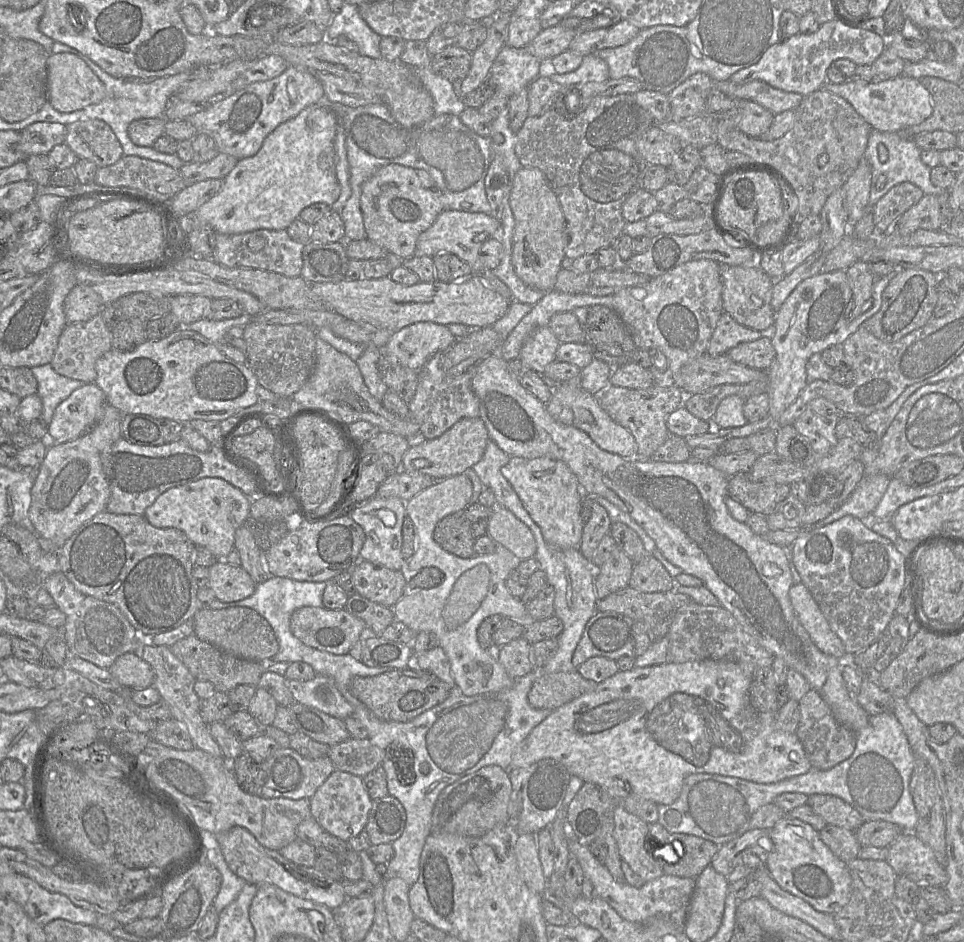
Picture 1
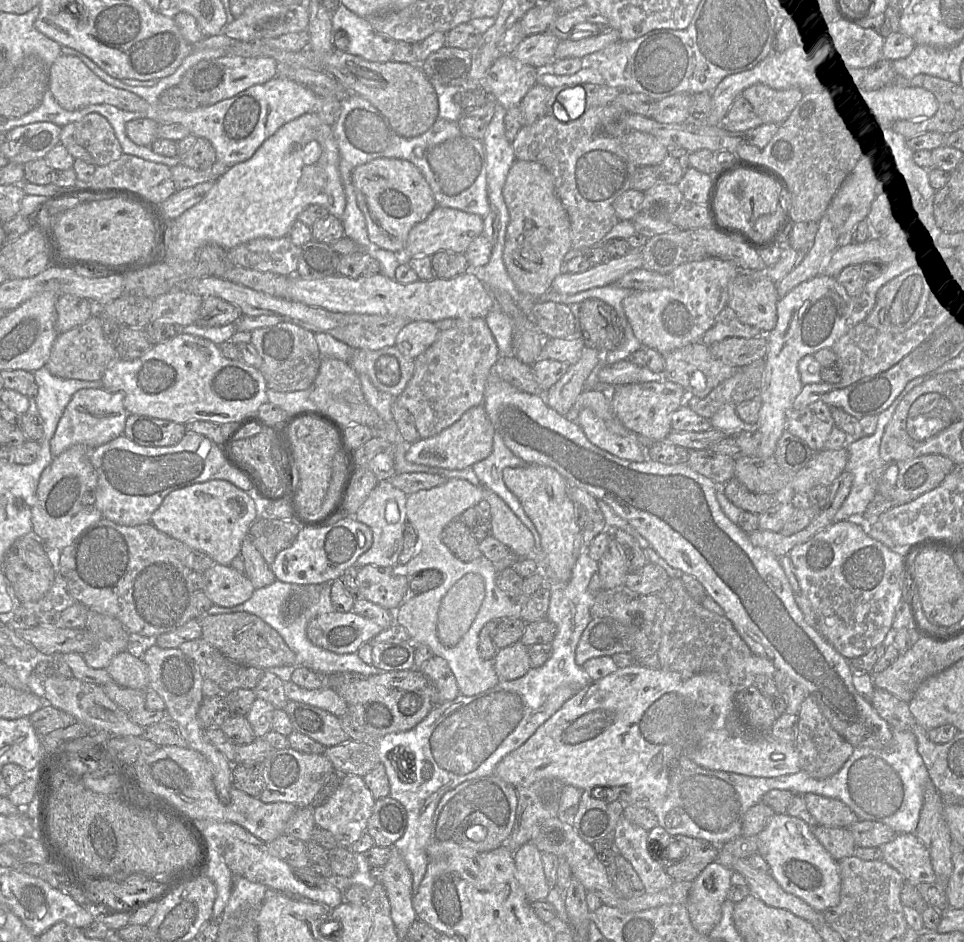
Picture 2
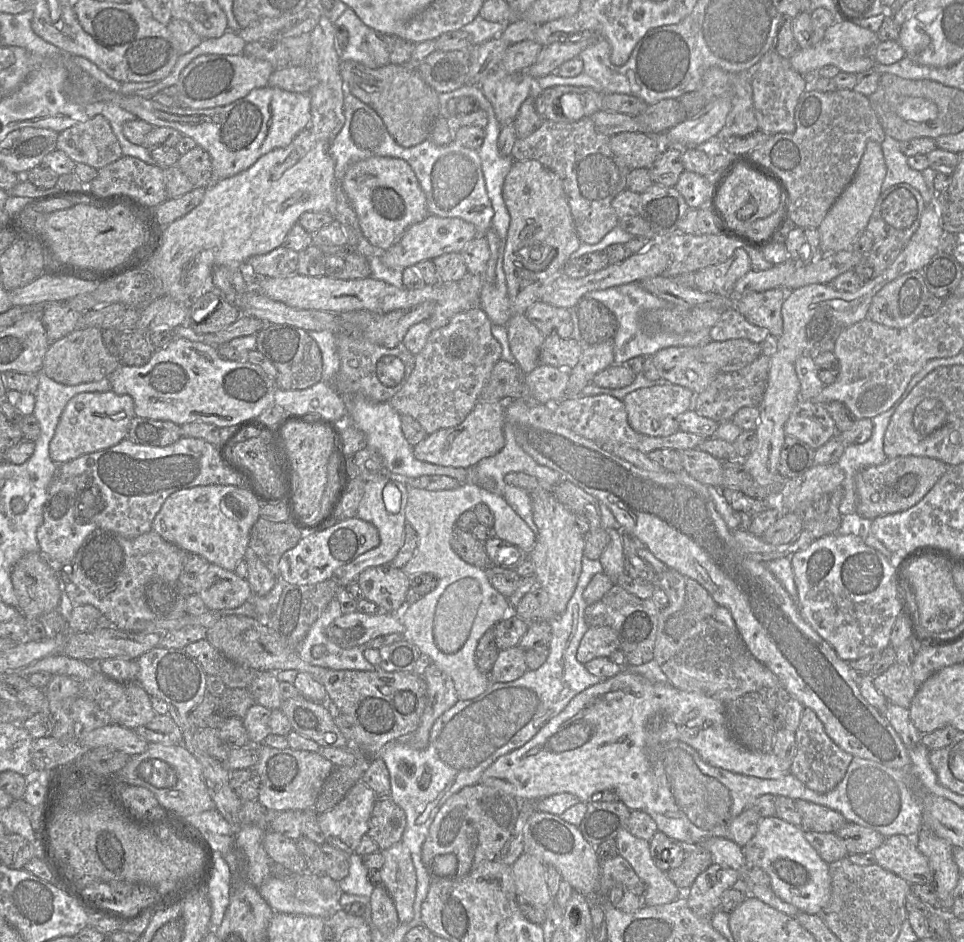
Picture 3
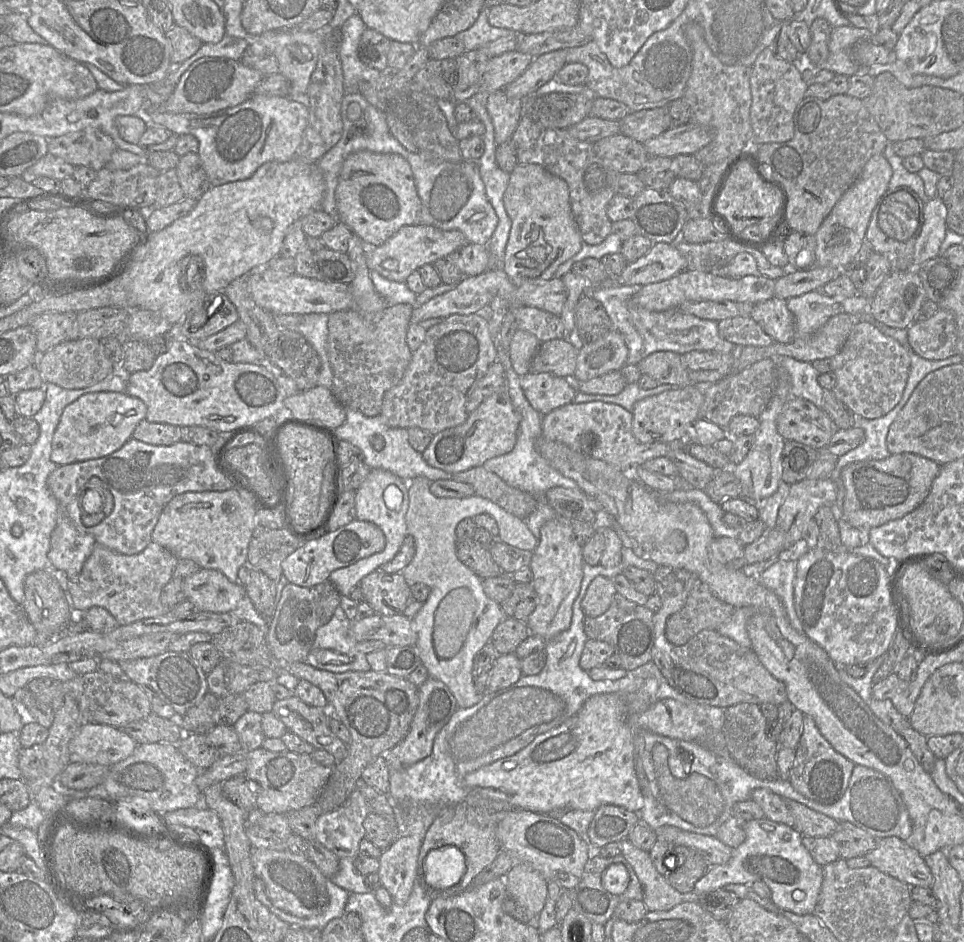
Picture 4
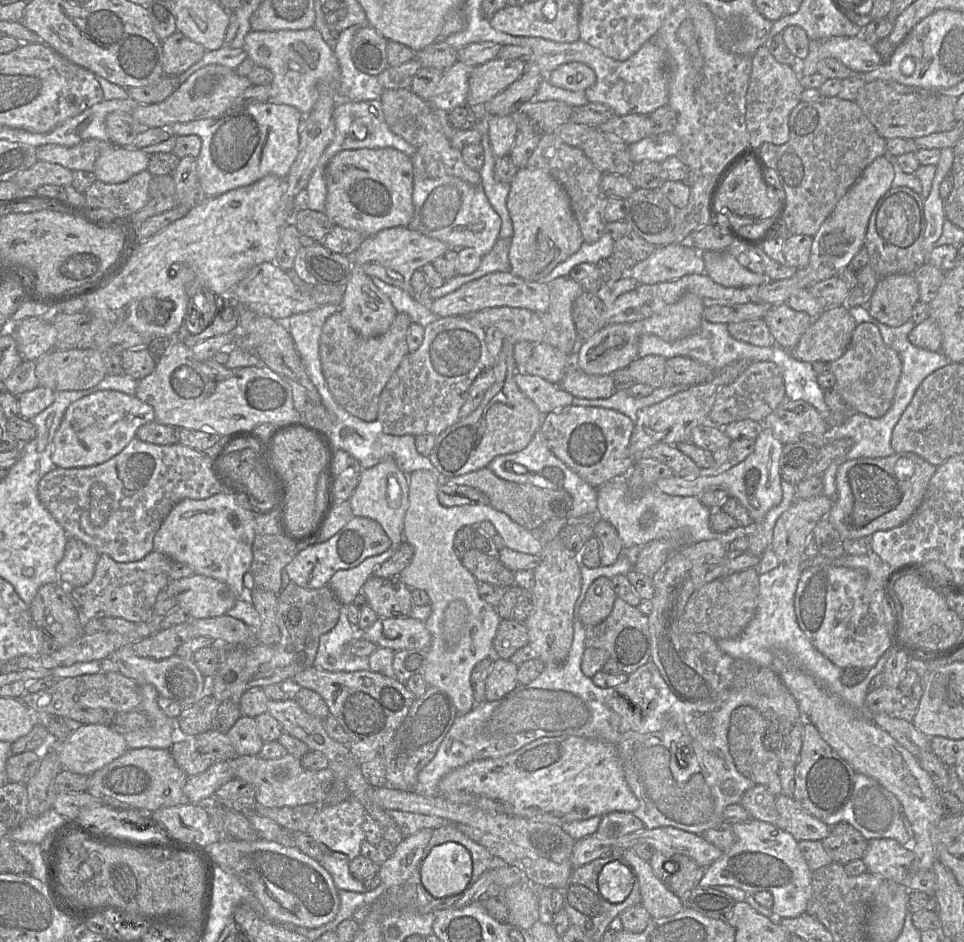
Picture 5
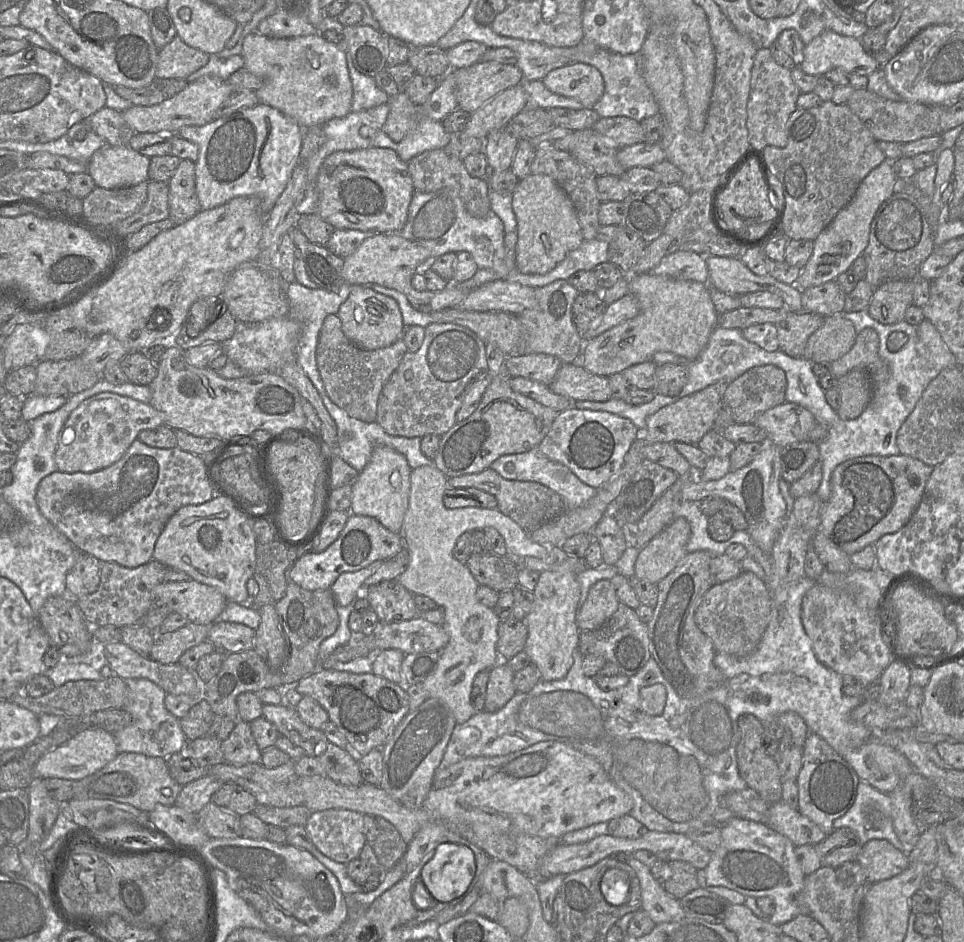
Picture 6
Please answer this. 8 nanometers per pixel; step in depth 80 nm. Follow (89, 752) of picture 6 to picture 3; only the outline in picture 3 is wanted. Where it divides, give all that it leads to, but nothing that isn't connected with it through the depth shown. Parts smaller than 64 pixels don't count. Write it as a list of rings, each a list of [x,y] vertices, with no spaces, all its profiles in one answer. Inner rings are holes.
[[[109,724],[93,730],[79,729],[80,746],[86,750],[108,747],[122,751],[129,756],[143,753],[148,742],[139,737],[133,729]]]

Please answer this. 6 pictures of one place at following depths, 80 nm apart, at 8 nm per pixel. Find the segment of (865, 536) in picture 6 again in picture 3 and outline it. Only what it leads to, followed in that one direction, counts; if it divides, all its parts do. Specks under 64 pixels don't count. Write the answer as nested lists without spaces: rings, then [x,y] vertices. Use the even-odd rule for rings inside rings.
[[[902,456],[881,465],[859,470],[854,478],[856,485],[856,511],[860,517],[874,520],[877,517],[907,510],[917,504],[946,472],[948,465],[925,456]]]

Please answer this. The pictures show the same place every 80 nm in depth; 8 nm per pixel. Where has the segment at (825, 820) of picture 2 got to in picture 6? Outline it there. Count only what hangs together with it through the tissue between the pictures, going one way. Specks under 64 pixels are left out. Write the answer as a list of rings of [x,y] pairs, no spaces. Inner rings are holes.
[[[783,800],[771,805],[766,825],[786,836],[795,846],[817,845],[827,837],[818,825]]]

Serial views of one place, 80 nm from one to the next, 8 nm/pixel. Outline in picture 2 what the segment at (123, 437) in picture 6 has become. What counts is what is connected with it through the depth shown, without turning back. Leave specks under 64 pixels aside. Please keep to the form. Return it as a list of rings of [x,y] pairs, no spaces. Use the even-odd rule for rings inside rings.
[[[85,388],[77,391],[66,406],[50,442],[53,457],[74,445],[97,448],[123,435],[129,415],[124,406],[124,393],[111,393],[103,388]]]

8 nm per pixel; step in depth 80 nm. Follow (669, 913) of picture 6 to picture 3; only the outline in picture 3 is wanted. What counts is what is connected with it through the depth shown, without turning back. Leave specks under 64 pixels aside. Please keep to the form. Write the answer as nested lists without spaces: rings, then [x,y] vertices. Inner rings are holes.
[[[627,827],[619,831],[615,841],[619,854],[629,862],[645,884],[642,896],[645,905],[668,904],[680,897],[681,890],[655,864],[649,841],[633,836]]]

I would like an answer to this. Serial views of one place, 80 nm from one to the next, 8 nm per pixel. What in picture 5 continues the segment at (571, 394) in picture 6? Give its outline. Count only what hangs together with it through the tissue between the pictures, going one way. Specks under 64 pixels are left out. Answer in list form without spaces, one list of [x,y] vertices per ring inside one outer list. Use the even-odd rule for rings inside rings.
[[[575,366],[566,371],[559,384],[574,398],[606,399],[616,391],[612,375],[589,375]]]

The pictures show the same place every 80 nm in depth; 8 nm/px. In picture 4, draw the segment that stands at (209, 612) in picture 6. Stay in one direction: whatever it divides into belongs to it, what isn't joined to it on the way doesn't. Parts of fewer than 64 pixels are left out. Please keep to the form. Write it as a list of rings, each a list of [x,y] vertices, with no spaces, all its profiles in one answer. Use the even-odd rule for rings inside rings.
[[[200,569],[183,579],[186,600],[199,612],[229,613],[236,609],[246,595],[245,587],[231,582],[223,573],[213,569]]]

